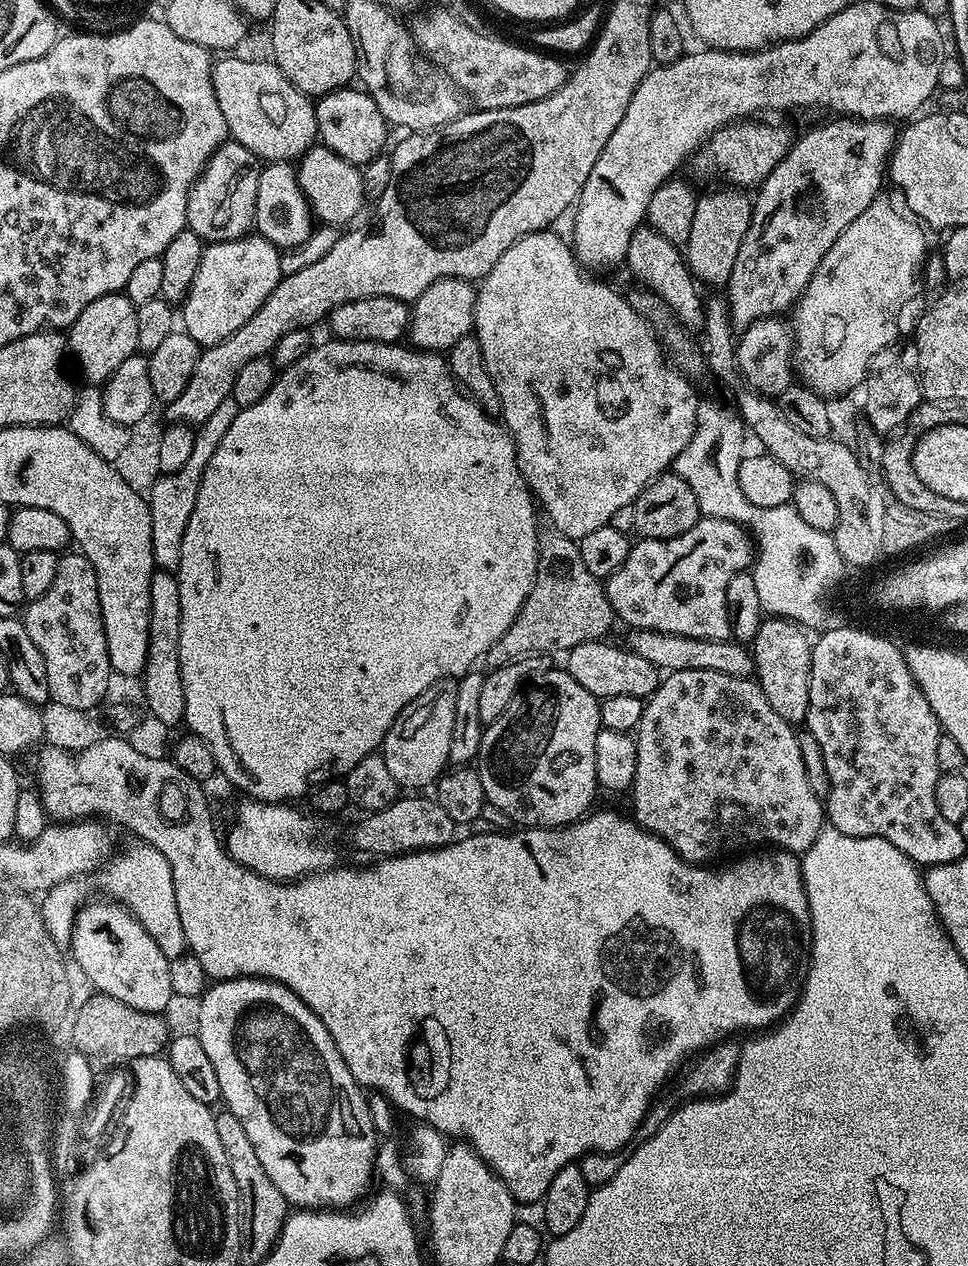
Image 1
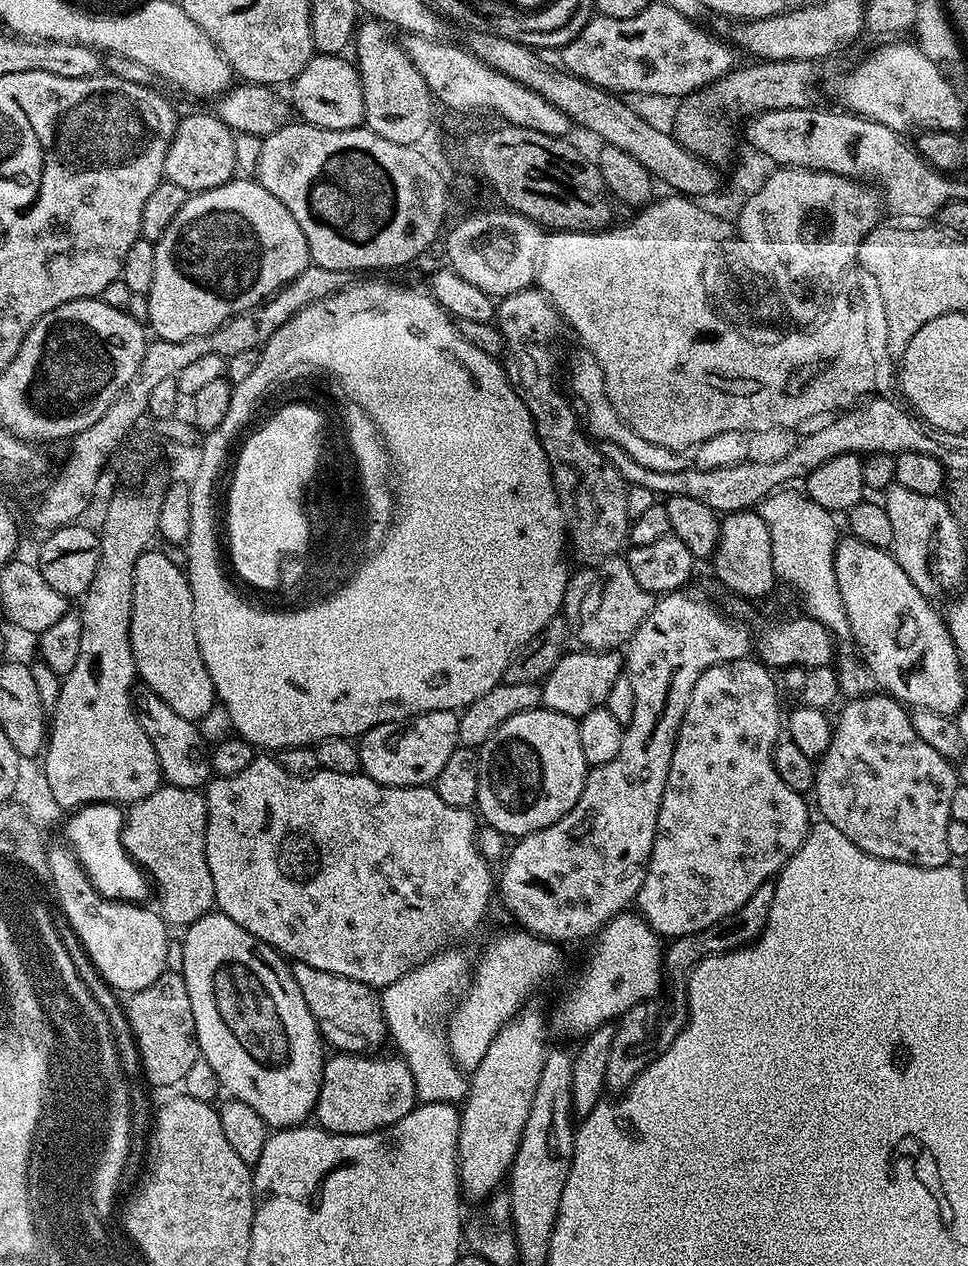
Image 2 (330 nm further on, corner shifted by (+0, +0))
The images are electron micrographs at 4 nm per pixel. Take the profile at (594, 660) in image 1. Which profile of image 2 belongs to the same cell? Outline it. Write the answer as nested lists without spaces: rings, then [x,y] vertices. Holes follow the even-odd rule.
[[[569,651],[564,655],[543,680],[540,690],[543,707],[577,718],[590,714],[590,710],[595,708],[603,708],[614,682],[618,682],[622,675],[622,656],[619,651],[579,651]]]

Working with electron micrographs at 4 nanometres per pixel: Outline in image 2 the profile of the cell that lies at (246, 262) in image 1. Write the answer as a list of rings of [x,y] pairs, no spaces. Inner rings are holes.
[[[233,178],[227,180],[222,186],[214,186],[214,190],[191,193],[186,206],[182,206],[182,210],[178,210],[178,214],[174,214],[174,222],[170,222],[170,226],[166,226],[162,238],[155,241],[155,245],[154,282],[146,293],[148,297],[147,323],[150,328],[152,324],[153,330],[156,331],[155,335],[159,339],[170,342],[182,342],[186,338],[205,336],[218,330],[218,326],[222,326],[230,317],[237,316],[242,310],[252,308],[256,304],[263,304],[283,284],[290,282],[295,276],[302,274],[302,270],[306,270],[310,266],[306,234],[302,234],[302,226],[298,226],[298,222],[294,222],[294,214],[290,214],[290,210],[286,210],[286,206],[282,206],[282,202],[278,202],[278,198],[274,198],[274,194],[270,194],[270,190],[263,188],[260,181],[255,178]]]

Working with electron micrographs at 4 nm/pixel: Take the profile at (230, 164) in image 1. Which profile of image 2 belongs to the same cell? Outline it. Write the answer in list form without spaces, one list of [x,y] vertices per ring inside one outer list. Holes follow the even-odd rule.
[[[211,111],[196,112],[193,116],[179,117],[176,133],[170,142],[170,150],[166,150],[166,162],[164,163],[164,180],[174,186],[182,186],[182,190],[188,193],[205,192],[214,190],[214,186],[222,186],[227,180],[237,175],[234,162],[234,142],[236,133],[220,121]]]

